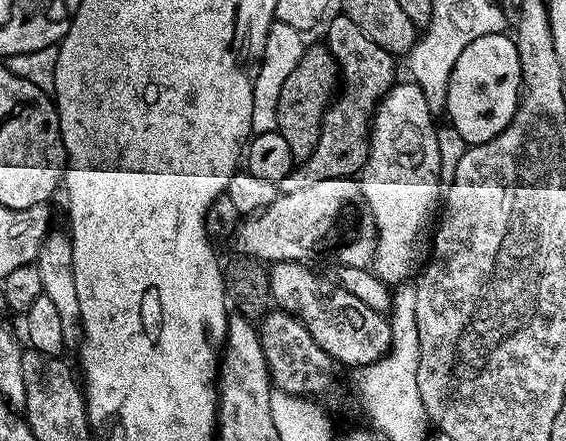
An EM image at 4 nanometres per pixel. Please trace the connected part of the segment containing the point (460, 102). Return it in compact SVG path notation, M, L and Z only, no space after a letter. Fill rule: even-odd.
M492 33L467 43L467 47L463 47L463 53L459 55L459 59L455 59L455 67L449 76L449 83L443 89L445 109L449 112L448 124L455 131L459 131L466 146L482 145L495 139L495 135L499 135L511 123L517 110L521 87L519 55L516 53L516 43L512 36L505 33Z

